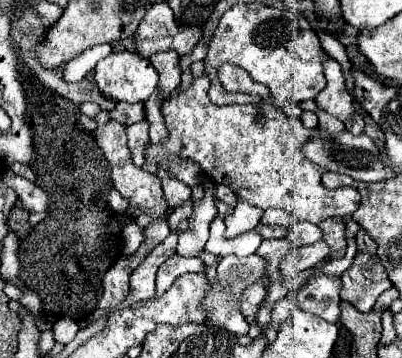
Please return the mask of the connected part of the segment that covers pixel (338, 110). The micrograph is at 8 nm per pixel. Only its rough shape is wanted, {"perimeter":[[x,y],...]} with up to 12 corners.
{"perimeter":[[323,61],[327,87],[315,103],[341,119],[353,135],[365,121],[353,111],[341,65]]}

